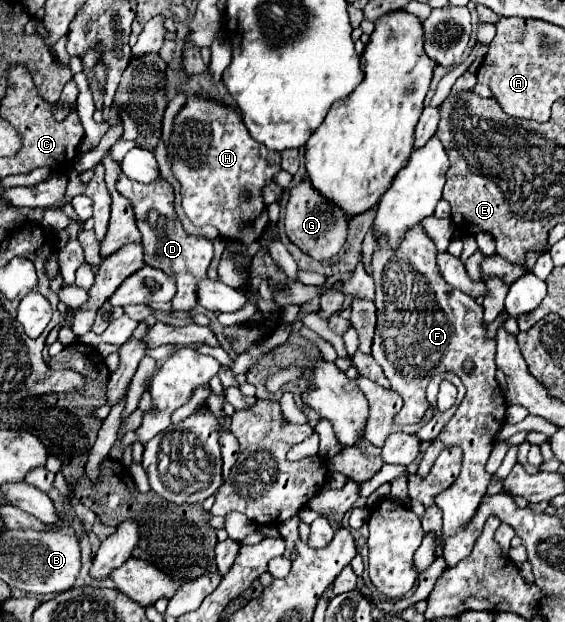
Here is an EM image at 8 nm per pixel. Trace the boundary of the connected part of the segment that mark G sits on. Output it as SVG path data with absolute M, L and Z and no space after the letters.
M303 180L301 184L297 184L291 190L291 196L289 196L289 202L285 208L285 232L287 232L289 240L297 248L301 248L305 254L309 254L311 258L315 258L315 260L333 258L345 244L347 224L349 224L347 218L337 208L333 208L331 202L327 202L323 196L319 196L311 188L309 180Z

